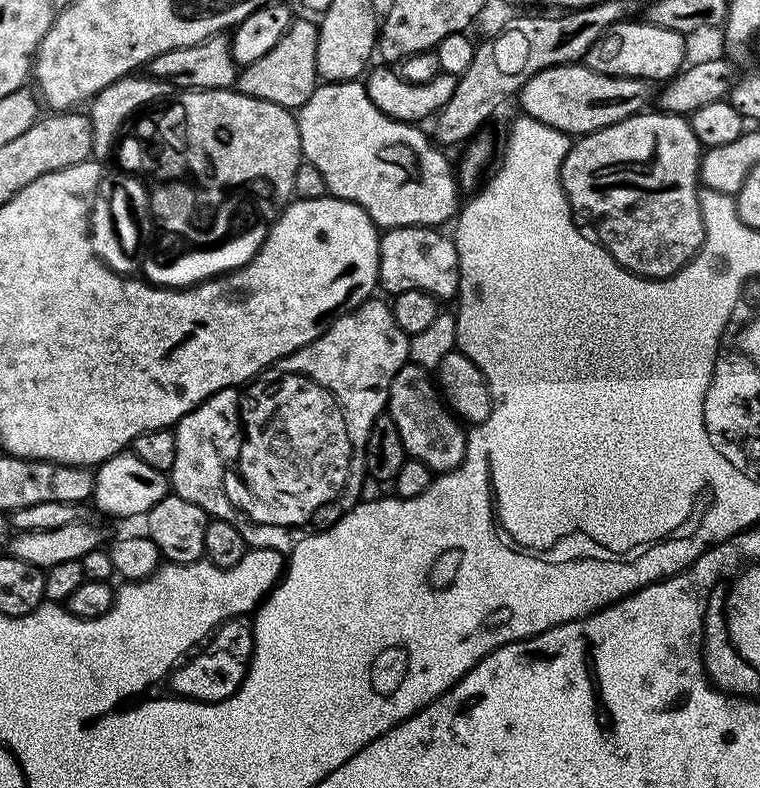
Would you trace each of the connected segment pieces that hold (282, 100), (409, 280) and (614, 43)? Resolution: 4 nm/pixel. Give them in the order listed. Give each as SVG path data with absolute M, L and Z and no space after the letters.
M293 19L292 25L288 27L288 33L270 50L270 54L262 54L258 62L250 62L239 69L234 85L235 91L253 96L266 102L274 102L278 106L289 110L299 110L310 98L313 88L317 87L318 77L316 75L316 55L318 54L319 27L308 20Z
M389 228L380 236L380 279L381 289L385 288L388 294L405 292L406 290L422 290L435 296L437 301L445 302L457 295L460 291L460 267L456 242L451 235L443 236L443 231L436 228Z
M629 18L612 24L594 46L590 46L586 63L590 70L607 76L629 76L635 80L667 82L683 69L686 54L685 33L654 26L640 18Z

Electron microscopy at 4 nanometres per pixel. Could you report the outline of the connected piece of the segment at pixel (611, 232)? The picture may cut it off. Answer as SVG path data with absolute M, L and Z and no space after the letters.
M645 110L618 122L614 126L606 126L597 132L590 132L587 136L579 137L573 143L571 150L566 154L560 171L560 181L564 187L564 193L568 204L572 208L572 215L577 221L585 220L596 227L594 236L599 243L607 248L620 267L632 273L634 276L643 276L646 280L667 280L669 276L675 276L700 253L704 247L704 212L700 208L700 157L702 145L694 134L691 123L683 116L674 116L671 112L663 110Z

